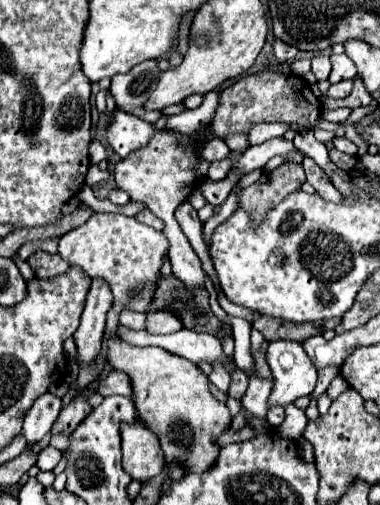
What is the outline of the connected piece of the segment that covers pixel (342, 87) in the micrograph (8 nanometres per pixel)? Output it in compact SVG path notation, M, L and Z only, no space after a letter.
M341 80L341 82L337 82L337 84L333 84L329 88L327 96L331 96L331 98L345 98L345 96L351 94L351 90L353 90L353 80Z

